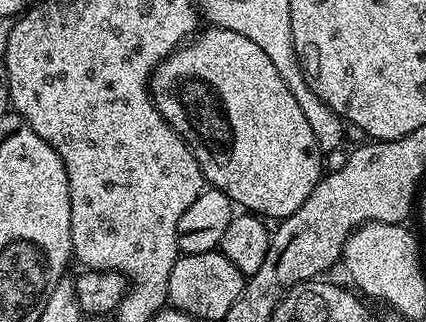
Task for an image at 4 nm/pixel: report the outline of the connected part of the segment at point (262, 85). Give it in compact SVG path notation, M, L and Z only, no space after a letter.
M209 26L205 30L201 30L194 38L177 47L171 55L166 56L156 66L150 80L154 105L158 109L160 116L184 138L190 153L194 153L208 187L216 187L222 193L226 193L226 197L230 197L237 208L253 215L259 215L265 220L279 221L290 217L290 213L297 211L302 205L302 201L306 201L306 197L310 197L310 193L320 184L321 178L326 171L324 155L315 140L314 132L307 124L306 116L302 113L301 106L294 99L294 94L290 93L286 82L283 81L282 74L278 73L278 69L274 67L274 62L270 61L270 57L254 41L250 41L241 33L234 33L230 29Z

